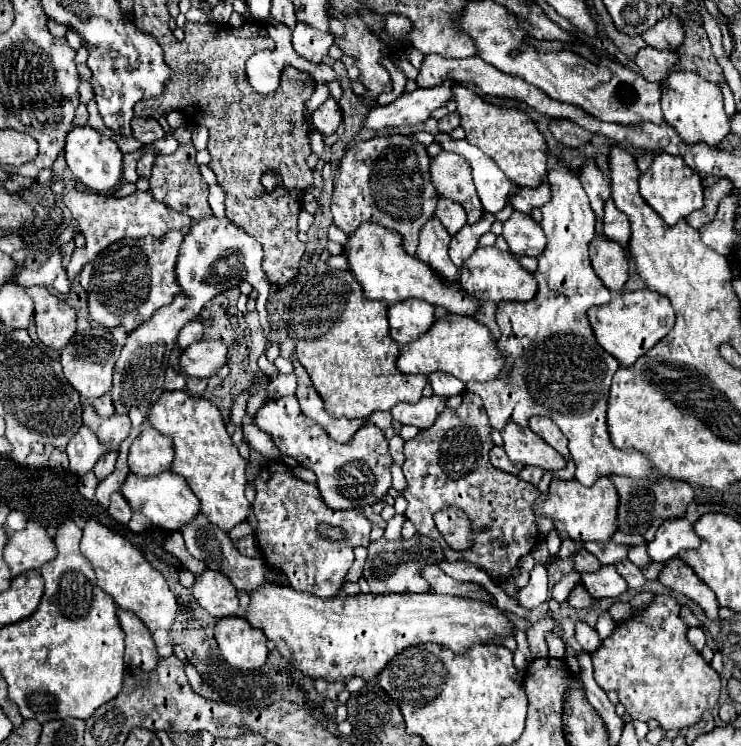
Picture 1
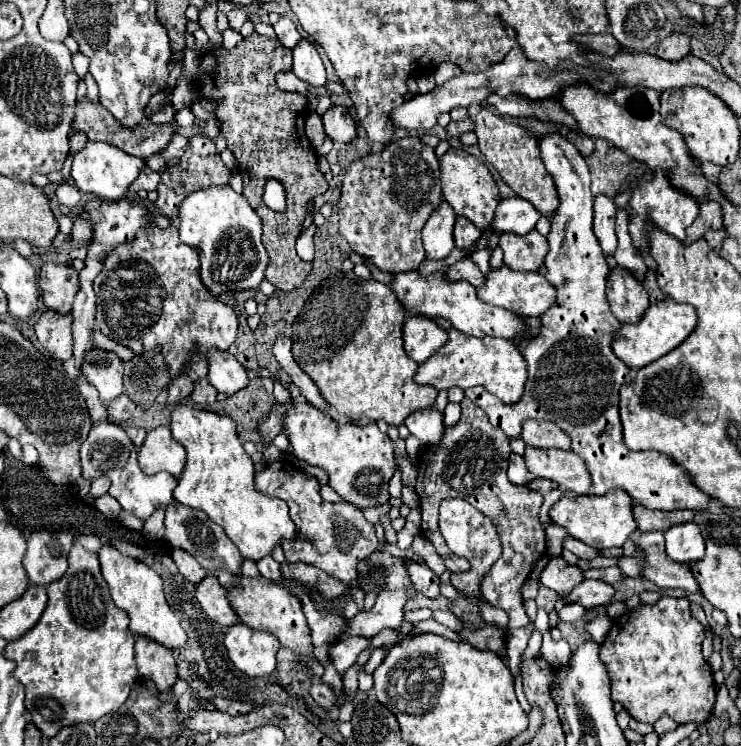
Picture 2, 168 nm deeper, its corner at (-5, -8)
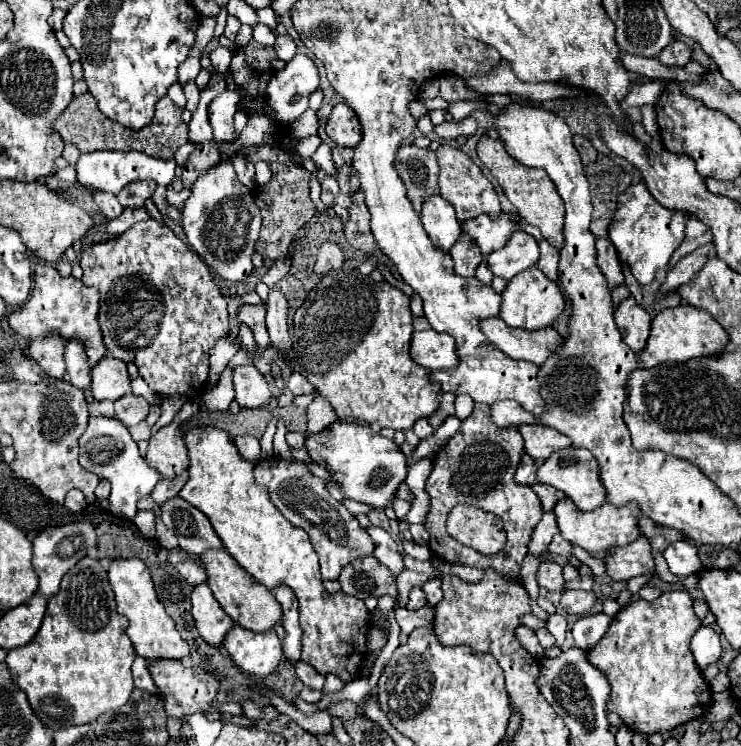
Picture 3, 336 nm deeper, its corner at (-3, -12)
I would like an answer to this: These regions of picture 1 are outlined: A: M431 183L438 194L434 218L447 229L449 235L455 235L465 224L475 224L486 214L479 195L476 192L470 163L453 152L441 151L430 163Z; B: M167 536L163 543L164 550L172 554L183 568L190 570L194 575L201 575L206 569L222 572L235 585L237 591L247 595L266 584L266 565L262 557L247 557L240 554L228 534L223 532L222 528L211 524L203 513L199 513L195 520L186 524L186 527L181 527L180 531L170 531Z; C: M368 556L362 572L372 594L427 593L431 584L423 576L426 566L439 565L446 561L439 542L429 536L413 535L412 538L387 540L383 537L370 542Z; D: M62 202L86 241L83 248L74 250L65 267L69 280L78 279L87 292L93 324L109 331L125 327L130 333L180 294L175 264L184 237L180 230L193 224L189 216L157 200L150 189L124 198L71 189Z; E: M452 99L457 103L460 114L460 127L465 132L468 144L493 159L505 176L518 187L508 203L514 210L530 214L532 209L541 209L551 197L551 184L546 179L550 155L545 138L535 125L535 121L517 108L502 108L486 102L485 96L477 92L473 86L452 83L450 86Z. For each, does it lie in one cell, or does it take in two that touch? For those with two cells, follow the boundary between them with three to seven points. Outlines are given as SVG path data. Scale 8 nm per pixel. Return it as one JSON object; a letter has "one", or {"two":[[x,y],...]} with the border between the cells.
{"A":{"two":[[438,196],[442,195],[456,201],[463,209],[467,223]]},"B":{"two":[[180,531],[186,549],[193,556],[201,559],[207,568]]},"C":"one","D":{"two":[[179,231],[170,230],[161,238],[144,235],[114,241],[78,271],[78,278]]},"E":{"two":[[546,179],[543,179],[534,187],[524,185],[518,187]]}}

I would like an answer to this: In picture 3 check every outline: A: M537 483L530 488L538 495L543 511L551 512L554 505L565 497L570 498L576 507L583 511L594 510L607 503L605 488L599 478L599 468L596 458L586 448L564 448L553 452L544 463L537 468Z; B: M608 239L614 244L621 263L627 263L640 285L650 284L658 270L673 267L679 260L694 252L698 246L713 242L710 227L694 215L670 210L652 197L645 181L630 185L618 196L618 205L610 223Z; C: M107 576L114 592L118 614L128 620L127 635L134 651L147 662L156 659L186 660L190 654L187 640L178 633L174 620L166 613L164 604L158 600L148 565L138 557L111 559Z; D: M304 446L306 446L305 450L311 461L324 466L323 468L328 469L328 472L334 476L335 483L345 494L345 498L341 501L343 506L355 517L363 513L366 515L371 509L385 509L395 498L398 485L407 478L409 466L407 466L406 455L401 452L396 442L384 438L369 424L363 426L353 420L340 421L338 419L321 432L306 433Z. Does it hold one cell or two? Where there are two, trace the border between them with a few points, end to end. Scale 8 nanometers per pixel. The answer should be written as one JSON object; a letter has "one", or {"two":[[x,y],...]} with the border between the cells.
{"A":{"two":[[538,482],[556,487],[565,496]]},"B":{"two":[[688,215],[684,226],[684,238],[667,261],[668,266]]},"C":"one","D":{"two":[[345,498],[349,497],[366,503],[371,508]]}}

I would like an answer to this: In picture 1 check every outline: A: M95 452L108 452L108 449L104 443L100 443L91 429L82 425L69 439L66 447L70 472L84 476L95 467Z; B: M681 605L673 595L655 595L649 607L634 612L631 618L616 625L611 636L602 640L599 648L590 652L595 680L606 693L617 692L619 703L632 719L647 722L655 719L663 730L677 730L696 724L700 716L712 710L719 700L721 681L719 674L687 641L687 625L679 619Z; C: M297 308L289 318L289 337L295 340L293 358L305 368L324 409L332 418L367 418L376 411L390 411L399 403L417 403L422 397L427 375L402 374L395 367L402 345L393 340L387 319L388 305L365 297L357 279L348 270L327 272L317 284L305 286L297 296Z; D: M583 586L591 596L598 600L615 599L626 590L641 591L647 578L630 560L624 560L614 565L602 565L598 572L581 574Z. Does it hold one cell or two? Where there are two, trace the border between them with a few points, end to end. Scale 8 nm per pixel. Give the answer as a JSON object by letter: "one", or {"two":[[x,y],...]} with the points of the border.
{"A":"one","B":"one","C":"one","D":{"two":[[614,565],[624,577],[629,588]]}}

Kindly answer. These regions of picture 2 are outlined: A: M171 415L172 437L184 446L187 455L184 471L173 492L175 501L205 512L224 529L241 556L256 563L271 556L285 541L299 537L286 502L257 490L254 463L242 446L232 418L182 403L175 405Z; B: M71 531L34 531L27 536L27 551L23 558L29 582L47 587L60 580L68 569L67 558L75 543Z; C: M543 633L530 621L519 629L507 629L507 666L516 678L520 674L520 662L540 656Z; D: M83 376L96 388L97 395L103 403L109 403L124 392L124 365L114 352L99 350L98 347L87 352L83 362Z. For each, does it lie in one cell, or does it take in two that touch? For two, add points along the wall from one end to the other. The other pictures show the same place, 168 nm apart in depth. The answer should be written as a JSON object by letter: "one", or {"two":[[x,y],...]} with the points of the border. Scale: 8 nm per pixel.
{"A":"one","B":"one","C":{"two":[[535,627],[531,631],[527,645],[521,655],[522,661]]},"D":"one"}

